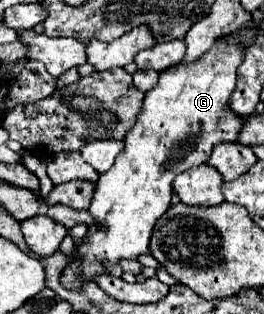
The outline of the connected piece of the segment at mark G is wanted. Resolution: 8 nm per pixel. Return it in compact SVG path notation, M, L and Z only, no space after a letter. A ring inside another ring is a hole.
M218 39L198 63L160 73L158 85L144 97L136 125L126 133L124 151L96 183L88 211L96 219L98 229L88 231L84 241L76 245L76 253L70 255L62 271L62 287L80 291L84 283L108 273L106 263L118 265L122 259L138 259L142 253L148 253L154 223L170 207L174 177L206 163L214 145L234 141L234 135L238 135L238 115L228 111L226 103L236 87L236 69L242 63L244 47Z

